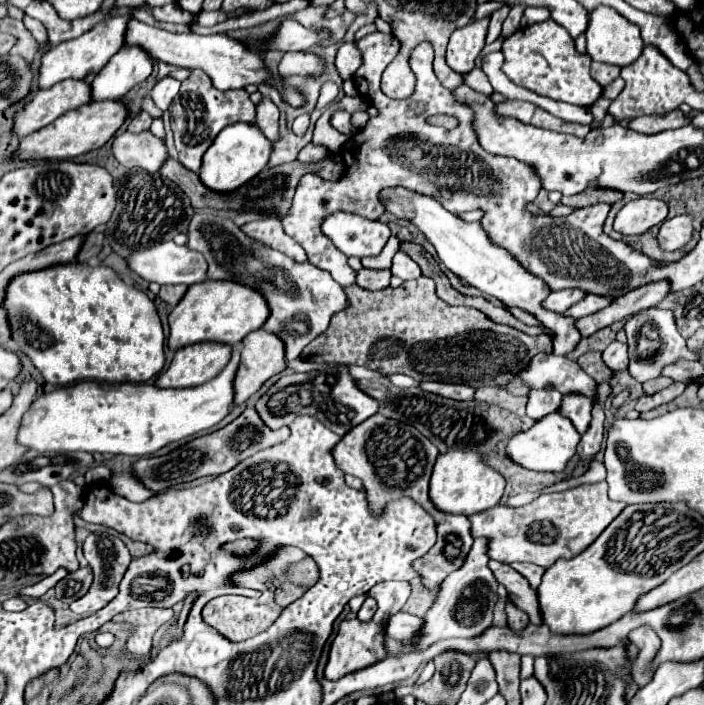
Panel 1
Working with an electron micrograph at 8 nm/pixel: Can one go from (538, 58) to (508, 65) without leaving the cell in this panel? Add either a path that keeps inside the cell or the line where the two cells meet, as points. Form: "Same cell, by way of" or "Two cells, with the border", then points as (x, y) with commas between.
Same cell, by way of (523, 64)

